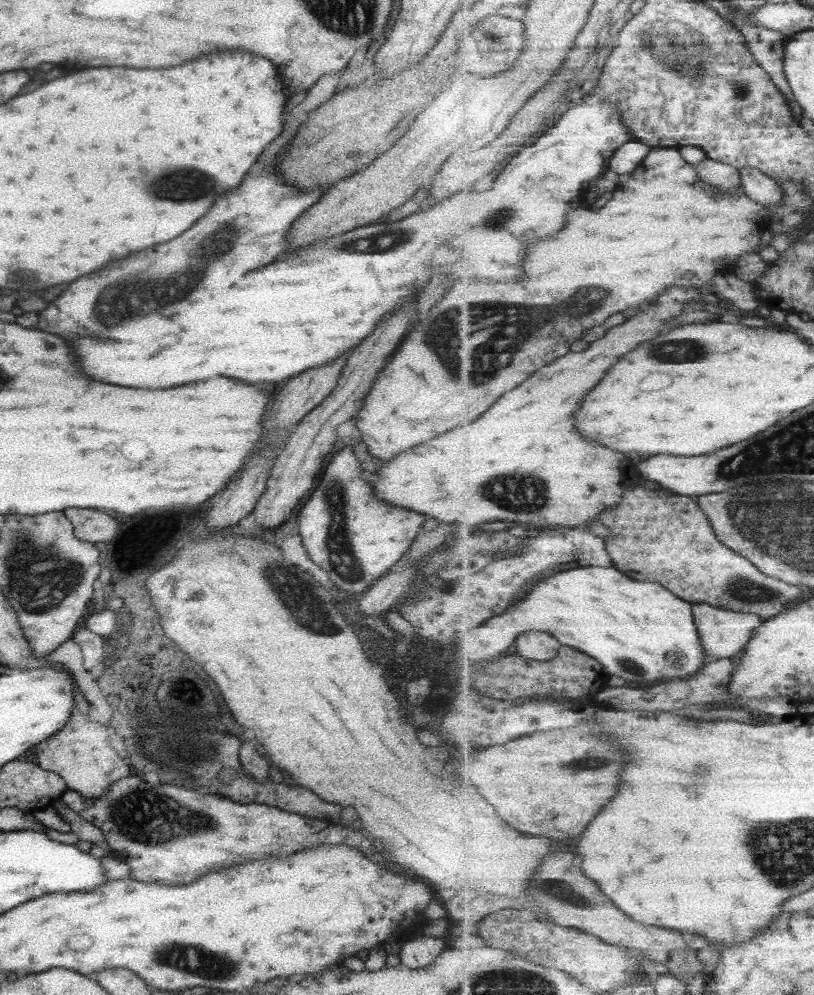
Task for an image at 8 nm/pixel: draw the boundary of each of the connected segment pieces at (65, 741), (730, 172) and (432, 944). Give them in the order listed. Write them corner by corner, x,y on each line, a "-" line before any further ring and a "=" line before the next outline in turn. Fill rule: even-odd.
75,684
73,690
74,706
67,724
34,746
36,764
39,768
60,776
69,790
82,797
101,798
112,782
129,776
129,766
123,763
123,758
109,745
107,729
101,723
89,719
88,702
83,692
=
707,157
707,160
703,160
703,162
697,163
694,166
695,170
699,170
699,176
705,182
717,186
719,190
729,190
731,192
731,190
739,188
742,184
738,168
726,162
=
421,936
417,940
409,940
402,943
398,958
400,964
406,968
421,968
429,962
433,962
437,956
453,941

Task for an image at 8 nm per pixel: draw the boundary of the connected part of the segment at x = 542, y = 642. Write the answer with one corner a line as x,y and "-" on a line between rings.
531,630
518,636
515,643
517,654
533,660
553,660
562,654
562,642
547,631

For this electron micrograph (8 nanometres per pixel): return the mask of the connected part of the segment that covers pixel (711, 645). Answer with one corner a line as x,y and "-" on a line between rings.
707,602
694,603
694,621
698,625
699,634
702,635
702,645
706,655
714,660
739,657
753,638
754,630
759,628
765,620
763,616
757,614
713,607

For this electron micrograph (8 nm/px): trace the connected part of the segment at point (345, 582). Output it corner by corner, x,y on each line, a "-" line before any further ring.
351,446
343,447
331,458
325,466
317,488
301,506
296,516
298,535
301,545
305,546
307,556
315,566
327,573
330,582
343,592
361,592
369,588
381,575
387,573
400,556
411,546
411,542
421,532
423,516
411,510
403,510
391,504
381,502
371,490
369,482
361,478
363,469
354,455

